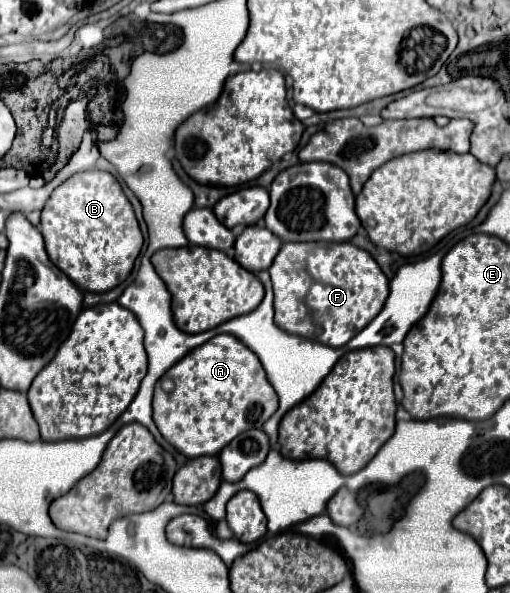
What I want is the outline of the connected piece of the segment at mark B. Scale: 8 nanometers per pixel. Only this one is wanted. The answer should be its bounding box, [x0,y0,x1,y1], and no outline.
[40,171,144,293]

